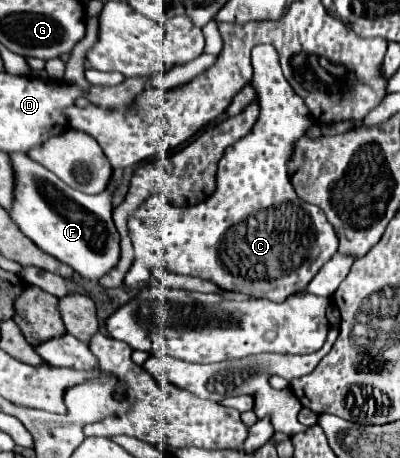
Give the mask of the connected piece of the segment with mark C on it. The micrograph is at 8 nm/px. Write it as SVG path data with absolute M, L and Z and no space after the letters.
M254 46L252 66L252 86L260 96L260 116L254 128L242 140L226 148L218 164L216 192L206 202L196 204L194 208L176 208L164 196L152 196L138 208L138 212L130 216L128 230L134 250L142 256L150 270L162 266L172 274L186 274L210 280L222 290L242 290L244 294L254 298L284 302L288 296L306 288L306 284L318 274L318 270L336 254L338 236L318 206L302 200L300 208L300 198L294 192L286 172L292 144L306 132L310 124L314 124L312 116L308 116L300 96L286 82L274 46Z

